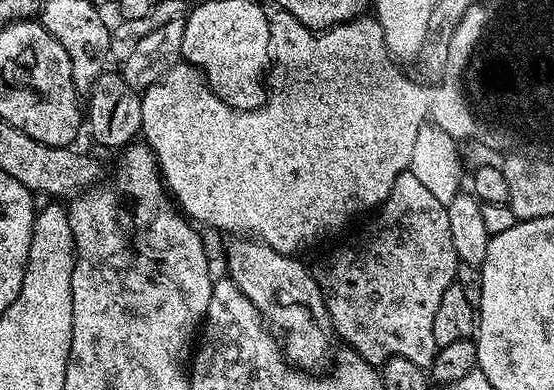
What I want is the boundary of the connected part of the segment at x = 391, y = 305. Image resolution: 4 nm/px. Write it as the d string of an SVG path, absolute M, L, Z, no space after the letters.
M408 170L399 175L397 182L393 182L389 198L385 198L371 218L371 225L364 232L357 233L348 244L329 253L323 265L314 269L335 335L342 343L343 340L347 343L344 345L350 351L370 364L381 366L389 358L404 356L413 362L413 366L430 369L435 363L437 351L433 338L433 318L437 318L437 306L441 306L445 290L456 283L456 272L461 265L457 250L453 250L447 206L437 202L430 190Z

